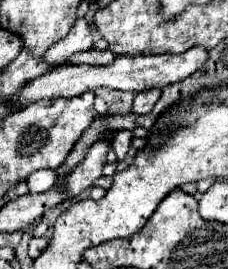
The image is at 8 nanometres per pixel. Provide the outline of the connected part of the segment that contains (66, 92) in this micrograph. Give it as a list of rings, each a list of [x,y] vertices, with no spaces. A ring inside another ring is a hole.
[[[202,47],[188,49],[180,55],[118,55],[108,65],[60,65],[54,71],[42,75],[40,79],[34,79],[16,95],[16,105],[26,107],[30,103],[36,103],[40,99],[56,99],[56,97],[76,97],[86,91],[98,89],[98,87],[110,87],[120,91],[148,91],[154,87],[166,87],[170,83],[178,83],[192,75],[198,67],[204,65],[204,59],[208,59],[208,53]]]

